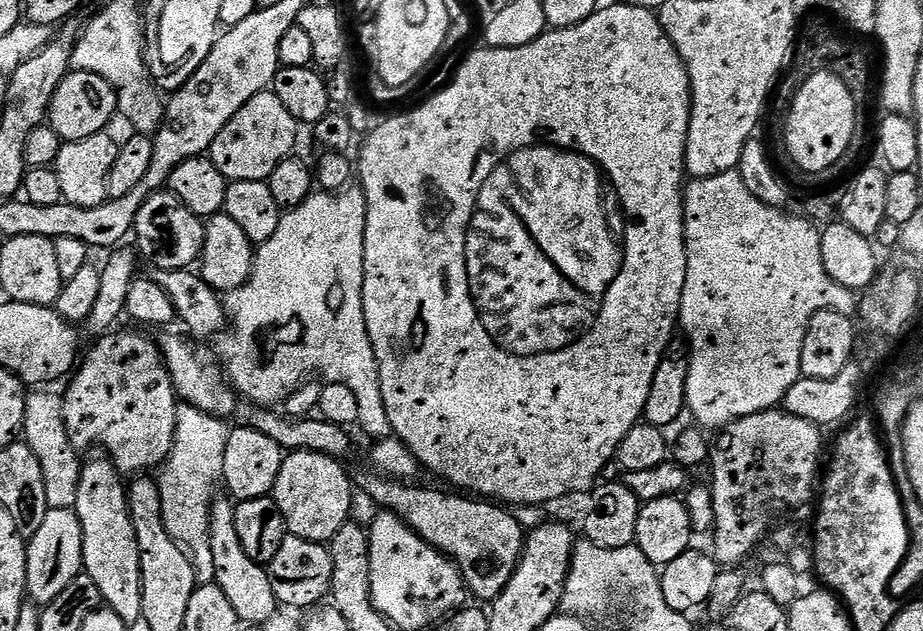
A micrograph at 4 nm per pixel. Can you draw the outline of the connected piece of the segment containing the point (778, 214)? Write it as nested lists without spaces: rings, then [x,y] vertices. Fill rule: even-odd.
[[[739,171],[718,174],[710,178],[692,180],[684,188],[684,241],[686,242],[686,284],[682,290],[682,302],[678,317],[679,327],[684,327],[688,335],[686,347],[688,350],[689,374],[686,376],[685,402],[691,419],[701,429],[719,430],[735,420],[746,418],[750,414],[767,412],[775,409],[784,399],[785,393],[801,380],[800,351],[804,341],[804,331],[808,329],[810,318],[815,312],[834,310],[843,316],[852,316],[858,308],[858,296],[851,288],[844,288],[834,282],[826,274],[820,257],[821,229],[810,220],[805,220],[799,214],[787,216],[787,211],[766,206],[750,190],[746,190],[746,182],[742,182]]]

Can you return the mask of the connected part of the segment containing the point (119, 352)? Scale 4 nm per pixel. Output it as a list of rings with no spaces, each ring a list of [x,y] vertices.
[[[120,331],[99,337],[93,343],[96,345],[83,353],[74,375],[67,381],[68,389],[62,392],[64,429],[78,450],[84,450],[91,444],[101,444],[108,451],[105,452],[107,459],[112,461],[117,472],[148,474],[152,472],[151,468],[159,469],[163,465],[172,449],[178,397],[159,347],[136,332]]]

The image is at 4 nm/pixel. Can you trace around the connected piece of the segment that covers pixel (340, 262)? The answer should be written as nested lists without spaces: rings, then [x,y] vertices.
[[[349,186],[339,192],[316,190],[306,198],[306,202],[302,202],[296,208],[287,209],[280,217],[278,230],[274,230],[274,238],[270,238],[255,249],[252,273],[248,275],[247,282],[238,286],[238,290],[227,293],[223,297],[224,311],[230,323],[225,327],[219,339],[215,341],[217,344],[214,344],[214,352],[233,389],[243,399],[245,396],[246,399],[253,400],[251,402],[253,405],[261,408],[271,409],[273,406],[283,405],[296,389],[313,375],[311,372],[324,372],[323,379],[327,383],[350,386],[350,390],[354,390],[354,394],[358,398],[358,428],[361,428],[366,435],[372,436],[373,441],[378,441],[389,439],[393,435],[393,431],[390,426],[390,418],[386,418],[386,402],[382,402],[382,382],[378,378],[378,362],[374,358],[374,350],[370,342],[370,334],[366,330],[366,318],[364,317],[362,286],[364,285],[364,235],[366,234],[367,209],[368,203],[364,197],[364,189],[359,186]]]

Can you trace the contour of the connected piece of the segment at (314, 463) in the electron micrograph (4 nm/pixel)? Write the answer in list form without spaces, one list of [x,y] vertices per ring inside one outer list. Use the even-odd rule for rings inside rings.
[[[288,452],[285,455],[271,495],[278,510],[282,510],[282,518],[291,535],[327,545],[334,534],[349,523],[354,485],[349,469],[340,464],[343,463],[337,457],[317,452]]]

